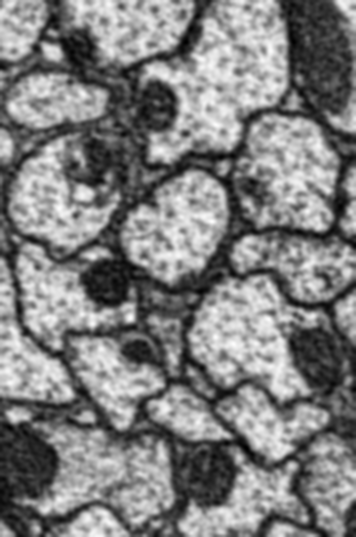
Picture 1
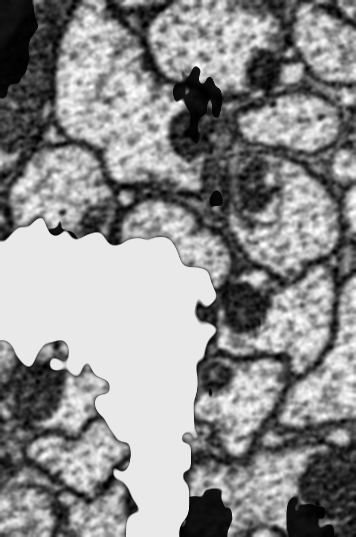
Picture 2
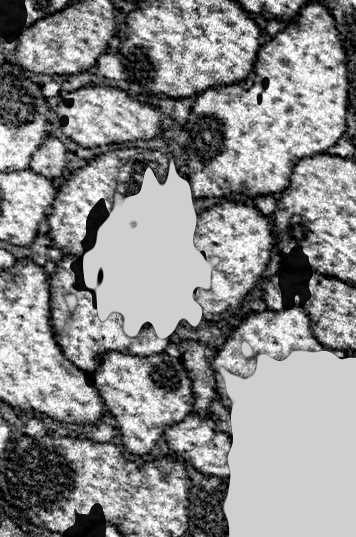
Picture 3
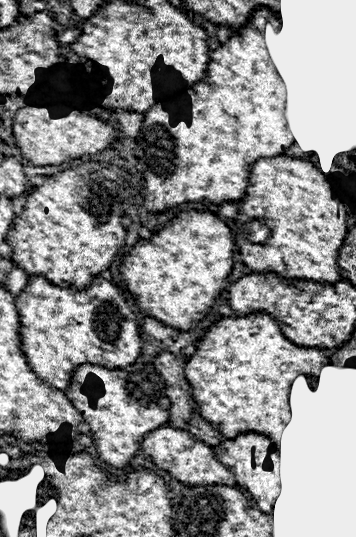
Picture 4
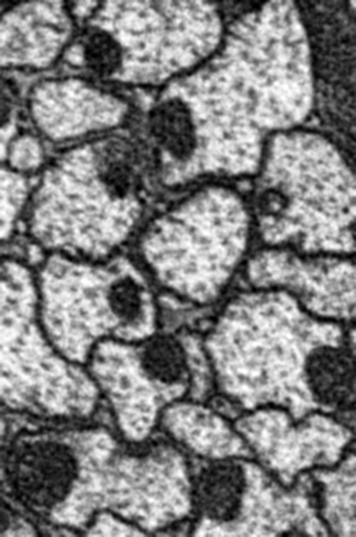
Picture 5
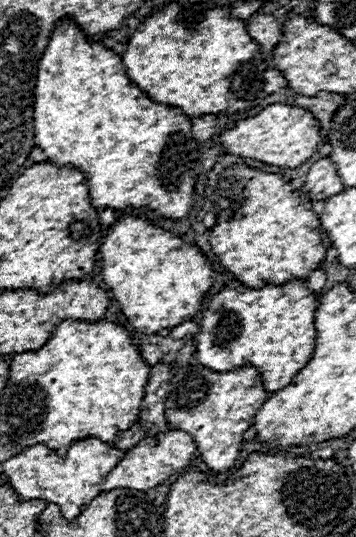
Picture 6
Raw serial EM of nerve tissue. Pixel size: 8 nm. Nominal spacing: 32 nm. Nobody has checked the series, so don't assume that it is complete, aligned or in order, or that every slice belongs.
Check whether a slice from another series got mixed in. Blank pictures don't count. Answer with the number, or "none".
none

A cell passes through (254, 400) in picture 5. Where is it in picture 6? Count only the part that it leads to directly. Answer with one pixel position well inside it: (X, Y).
(87, 381)

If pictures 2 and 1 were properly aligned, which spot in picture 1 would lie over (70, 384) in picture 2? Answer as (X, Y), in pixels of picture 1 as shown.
(285, 355)

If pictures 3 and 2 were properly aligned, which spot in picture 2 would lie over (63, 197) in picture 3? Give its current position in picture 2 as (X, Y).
(329, 209)

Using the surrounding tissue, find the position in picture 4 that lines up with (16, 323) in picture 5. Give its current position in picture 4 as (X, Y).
(0, 351)

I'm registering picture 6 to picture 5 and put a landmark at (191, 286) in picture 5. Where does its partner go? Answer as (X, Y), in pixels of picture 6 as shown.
(163, 313)

